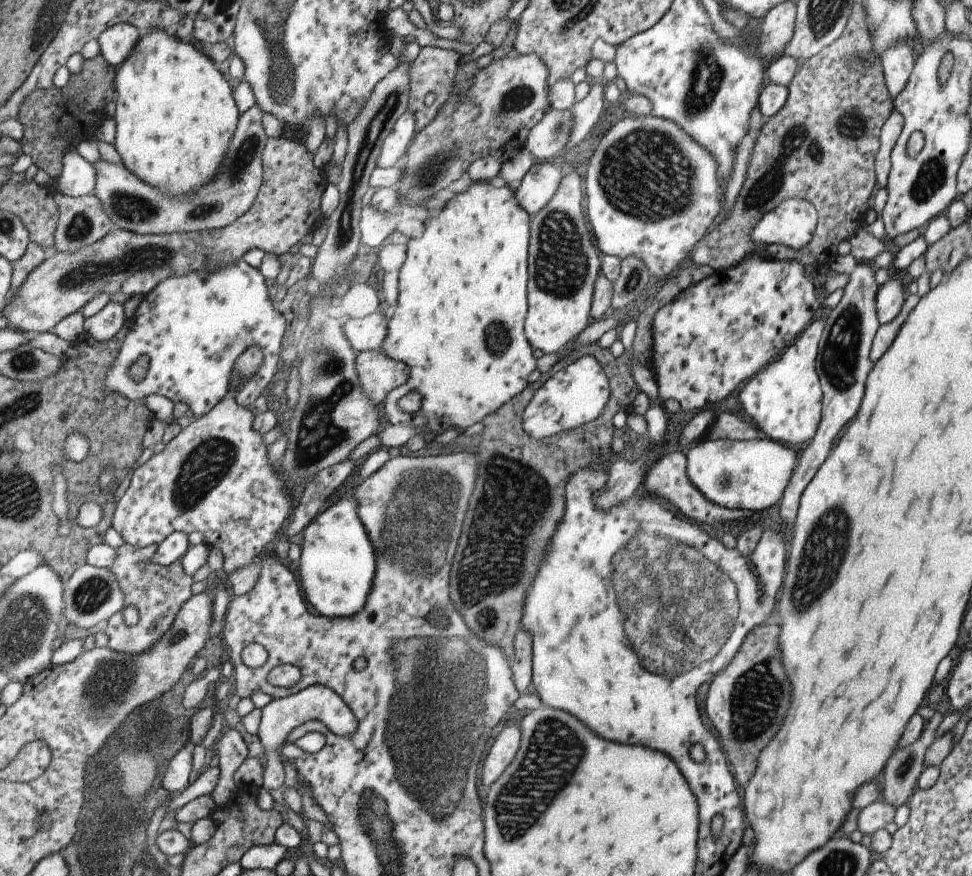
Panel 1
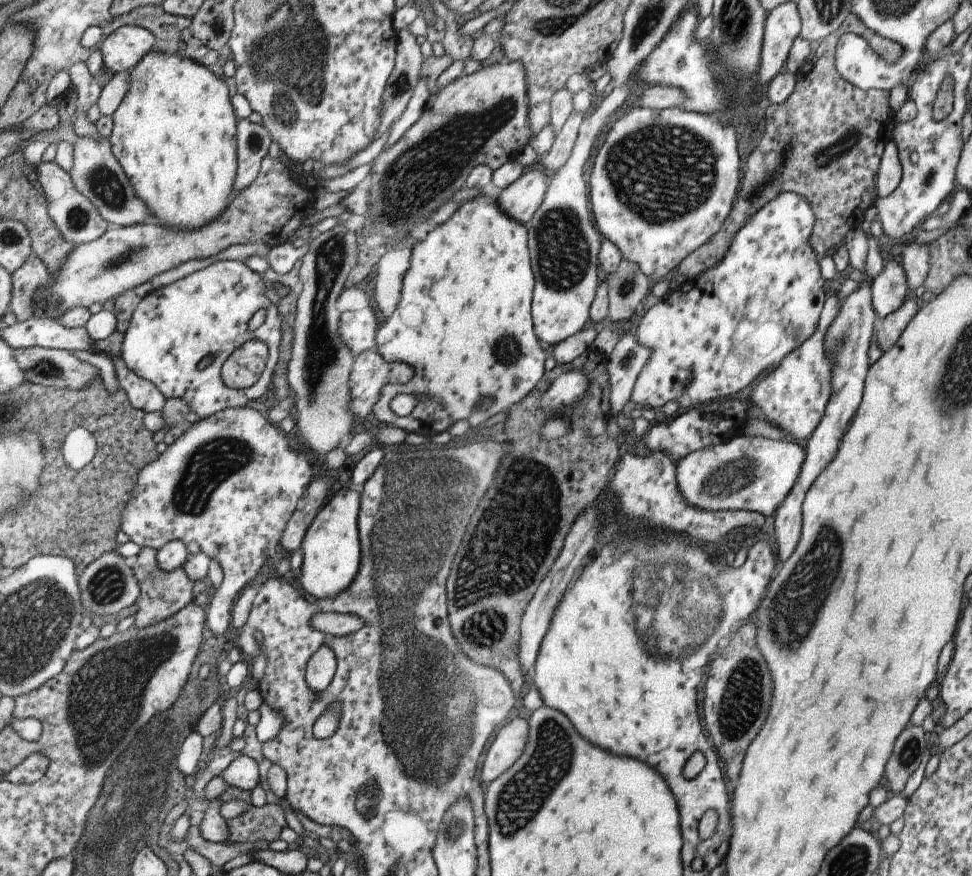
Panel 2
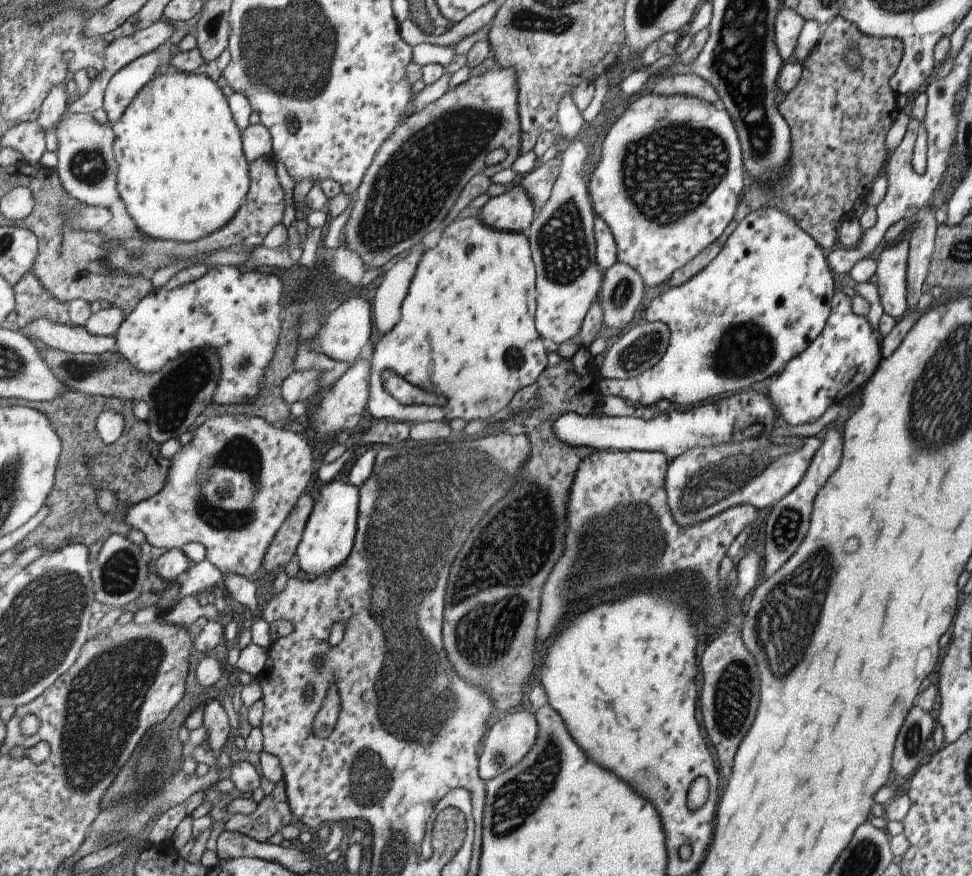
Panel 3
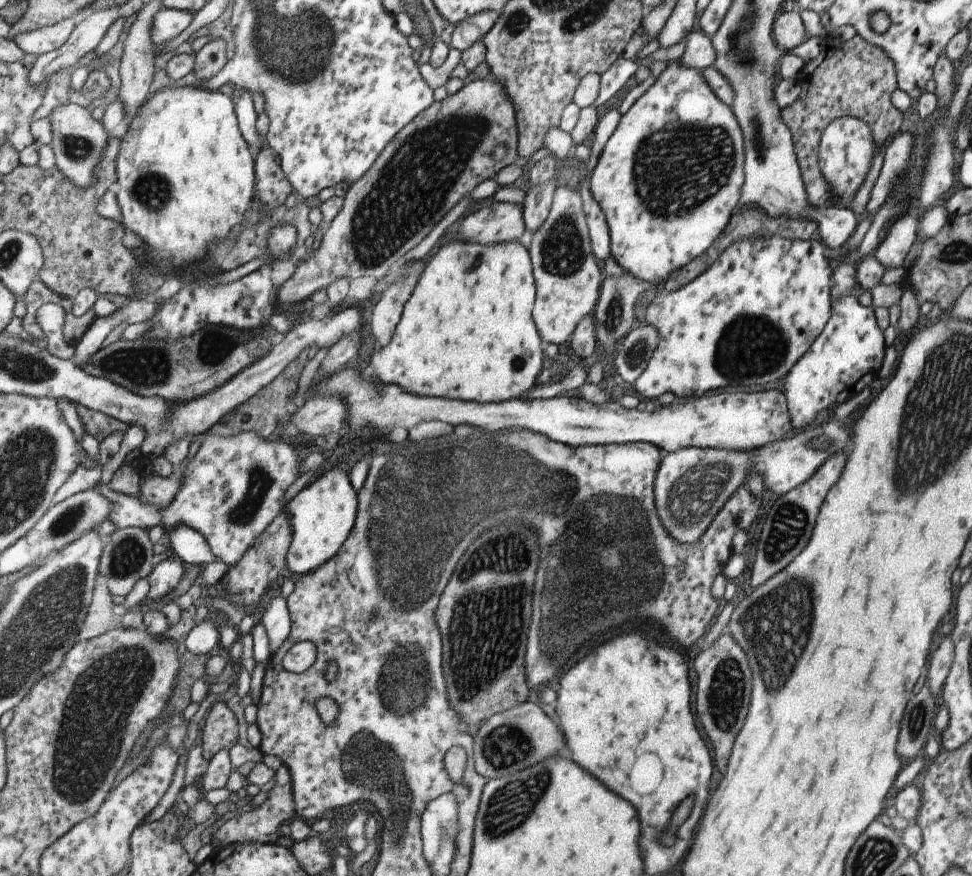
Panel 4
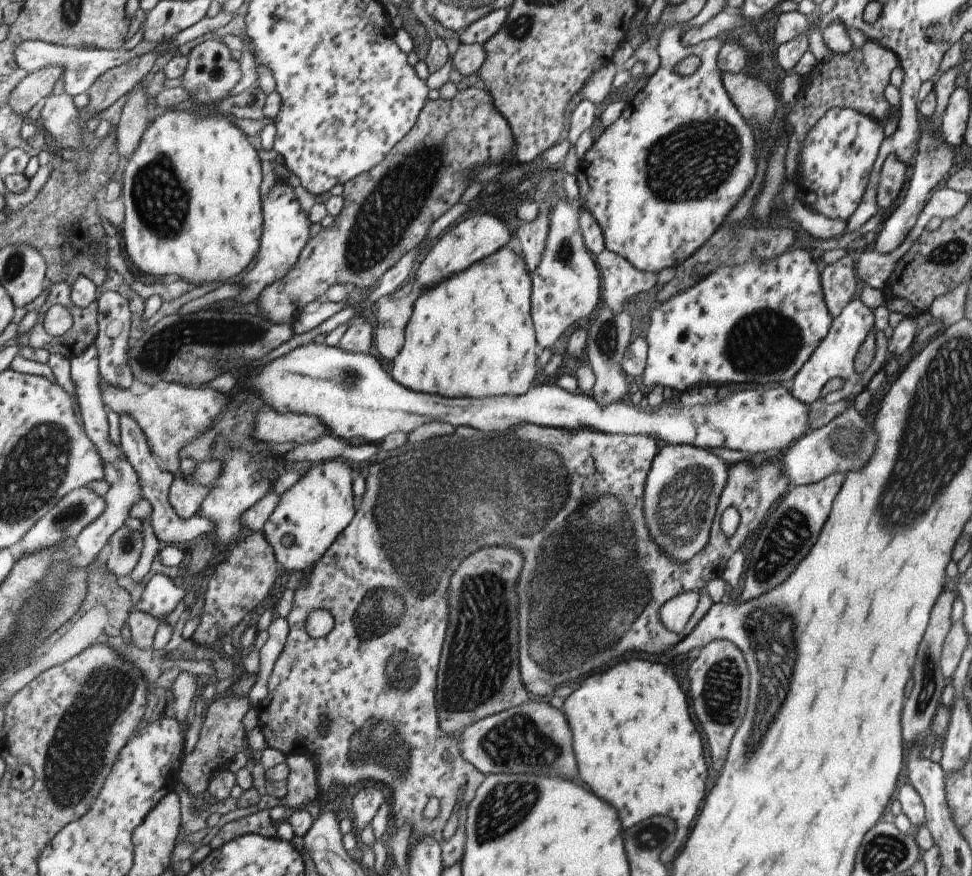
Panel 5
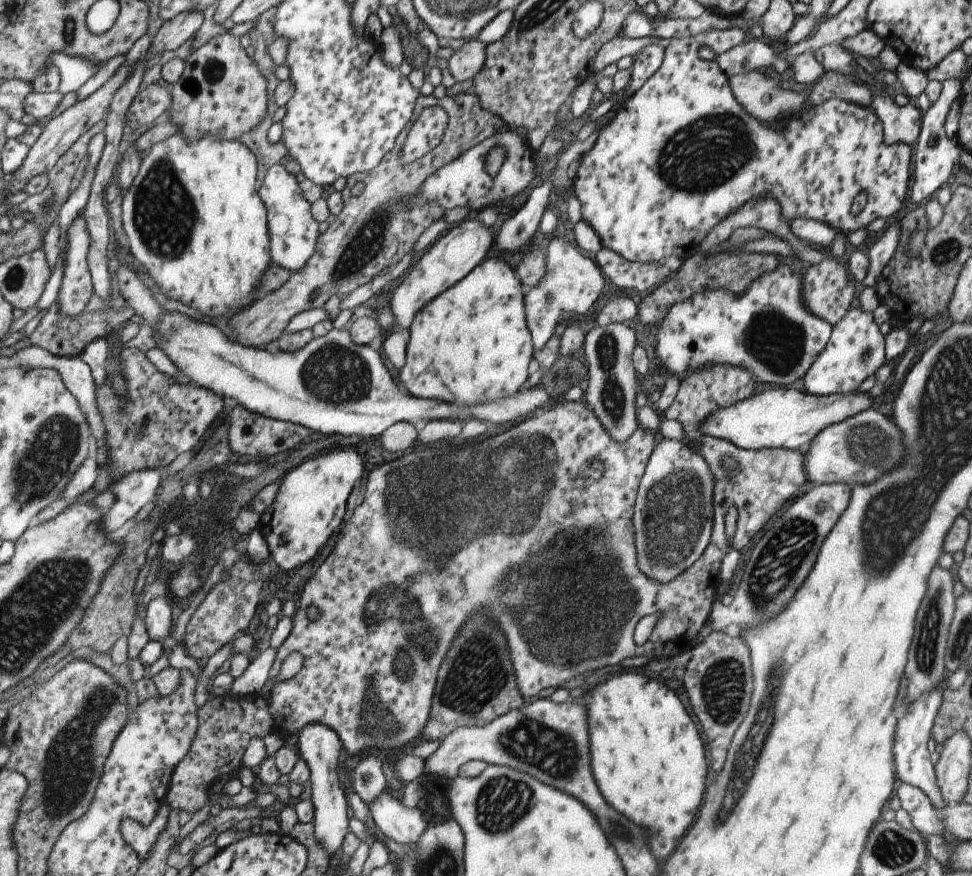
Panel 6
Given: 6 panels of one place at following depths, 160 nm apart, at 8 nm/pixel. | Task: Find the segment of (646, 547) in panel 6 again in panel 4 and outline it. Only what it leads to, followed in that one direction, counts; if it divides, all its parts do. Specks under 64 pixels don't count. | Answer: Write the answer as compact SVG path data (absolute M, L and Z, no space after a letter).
M861 386L852 397L832 409L831 418L820 425L810 425L797 430L791 438L785 437L752 451L683 447L667 453L659 461L653 479L654 509L664 529L677 542L694 543L729 495L744 483L749 469L762 474L764 485L779 495L806 481L829 457L845 452L847 439L851 438L845 420L867 402L869 393L869 386Z

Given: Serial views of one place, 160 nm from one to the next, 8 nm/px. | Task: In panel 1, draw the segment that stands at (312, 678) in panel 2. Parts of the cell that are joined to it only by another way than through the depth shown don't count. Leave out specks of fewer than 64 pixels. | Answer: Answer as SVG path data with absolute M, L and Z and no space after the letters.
M311 684L311 686L307 686L307 688L295 694L273 698L260 710L261 720L259 720L256 736L265 748L265 760L267 761L267 766L263 768L260 787L267 790L267 792L279 789L284 784L284 772L277 748L284 744L286 737L293 728L312 719L321 722L335 736L355 734L355 728L357 728L357 718L351 714L351 710L347 708L333 690L329 690L327 686L321 686L321 684Z

